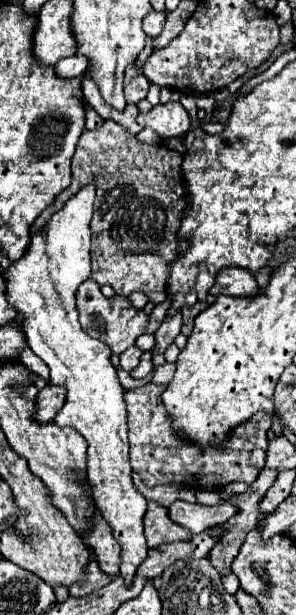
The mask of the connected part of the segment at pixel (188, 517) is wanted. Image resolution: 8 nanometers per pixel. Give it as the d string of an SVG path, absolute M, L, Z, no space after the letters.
M177 500L169 506L169 518L187 528L191 534L199 534L205 528L225 524L233 514L237 512L231 504L219 504L219 506L201 506L201 504L189 504L183 500Z

